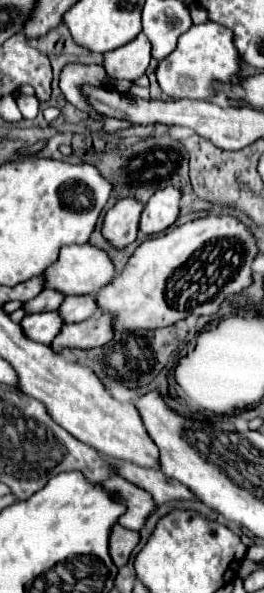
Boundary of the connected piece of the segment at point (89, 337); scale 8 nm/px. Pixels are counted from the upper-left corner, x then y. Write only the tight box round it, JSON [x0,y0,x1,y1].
[52,313,114,351]

